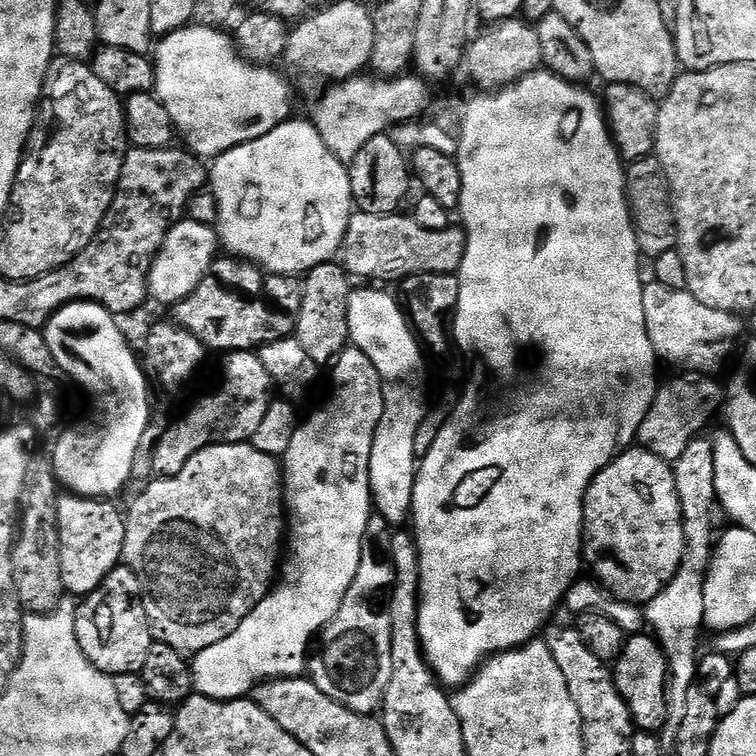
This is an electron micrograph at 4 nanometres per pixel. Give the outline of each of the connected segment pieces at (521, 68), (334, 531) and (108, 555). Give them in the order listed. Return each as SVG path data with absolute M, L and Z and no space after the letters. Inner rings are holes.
M523 18L500 20L487 25L481 36L473 35L469 39L464 53L464 64L477 84L477 89L491 94L499 89L518 83L523 76L537 71L542 65L542 45L540 45L535 27Z
M355 346L345 347L331 365L332 397L296 429L290 446L282 457L284 507L286 509L286 551L278 579L268 597L238 626L228 638L208 646L193 657L192 685L195 693L211 700L236 700L247 697L252 689L267 679L302 676L307 657L317 633L338 614L358 562L362 542L374 514L370 490L370 450L384 409L384 380L369 356Z
M64 494L56 502L56 525L62 554L62 586L72 598L98 590L101 582L121 567L126 542L125 513L104 498Z

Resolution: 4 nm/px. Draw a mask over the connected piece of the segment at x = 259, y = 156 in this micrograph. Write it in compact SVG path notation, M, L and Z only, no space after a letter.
M289 118L284 123L279 124L270 134L262 134L262 138L254 138L254 142L246 142L242 146L234 146L226 150L222 155L215 157L210 164L210 191L216 199L216 219L218 221L218 240L225 253L236 258L243 258L257 266L265 273L274 276L294 276L307 274L311 268L319 264L329 263L332 256L341 251L344 246L344 235L348 229L350 218L354 215L354 205L352 203L352 191L350 190L350 178L348 177L348 164L338 159L322 142L322 134L318 134L315 123L311 119L296 120Z

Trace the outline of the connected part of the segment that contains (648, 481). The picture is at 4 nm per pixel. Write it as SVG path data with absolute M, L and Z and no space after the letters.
M633 446L629 452L621 451L604 469L588 483L588 489L584 495L584 551L582 553L583 563L594 577L597 584L616 596L619 600L625 600L627 604L635 604L637 606L645 606L655 598L658 593L667 586L675 572L679 569L683 560L683 554L686 550L686 534L683 530L683 512L679 502L678 486L675 485L675 474L673 465L667 460L658 458L654 454L650 454L645 448Z

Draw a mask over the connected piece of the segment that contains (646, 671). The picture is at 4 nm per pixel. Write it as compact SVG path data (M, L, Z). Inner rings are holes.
M632 634L614 661L612 679L626 702L633 725L641 732L659 733L668 721L668 659L664 647L652 634Z

